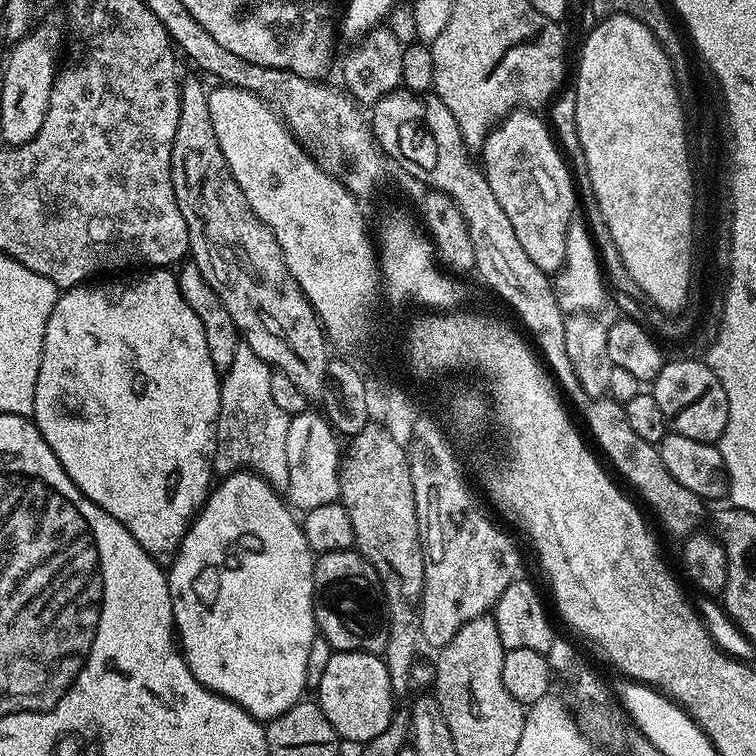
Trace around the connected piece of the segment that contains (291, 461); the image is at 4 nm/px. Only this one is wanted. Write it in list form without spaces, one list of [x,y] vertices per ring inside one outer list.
[[[305,410],[291,417],[286,430],[286,463],[290,469],[290,482],[286,500],[301,513],[314,510],[314,506],[335,504],[340,498],[340,461],[342,446],[336,442],[337,433],[318,411]]]

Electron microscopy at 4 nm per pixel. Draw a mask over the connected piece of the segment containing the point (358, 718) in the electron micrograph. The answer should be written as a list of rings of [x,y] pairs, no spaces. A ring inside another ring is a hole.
[[[333,651],[326,671],[322,673],[322,682],[318,689],[318,703],[322,714],[334,726],[341,741],[357,746],[369,744],[378,734],[382,734],[392,725],[392,700],[394,693],[390,686],[390,674],[383,659],[370,652]]]

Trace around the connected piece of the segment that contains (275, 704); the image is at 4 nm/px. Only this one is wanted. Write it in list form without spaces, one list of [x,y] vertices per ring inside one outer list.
[[[247,470],[231,472],[209,491],[204,507],[196,513],[196,519],[192,521],[188,533],[182,538],[180,549],[174,553],[170,561],[172,569],[169,567],[166,572],[172,603],[172,622],[178,633],[178,644],[182,649],[183,658],[190,666],[190,674],[194,674],[194,678],[198,678],[198,682],[202,682],[204,688],[234,701],[238,706],[242,706],[242,710],[246,710],[261,722],[273,720],[290,710],[290,706],[301,703],[303,696],[300,695],[305,695],[306,692],[306,657],[310,655],[310,642],[314,642],[318,635],[316,615],[312,609],[314,553],[306,542],[301,521],[297,517],[295,520],[292,515],[293,509],[286,503],[285,497],[277,489],[270,487],[258,473]]]

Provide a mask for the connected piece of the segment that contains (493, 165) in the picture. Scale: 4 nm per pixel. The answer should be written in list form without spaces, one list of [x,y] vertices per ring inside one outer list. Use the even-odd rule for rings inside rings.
[[[517,110],[504,117],[484,140],[484,147],[479,149],[478,156],[484,159],[482,171],[494,198],[498,198],[498,206],[510,218],[510,226],[514,226],[514,234],[522,250],[526,250],[530,262],[538,266],[538,270],[555,274],[566,258],[566,238],[568,225],[573,222],[572,211],[578,208],[578,193],[574,187],[572,173],[564,153],[558,147],[554,133],[547,123],[539,120],[532,110]]]

